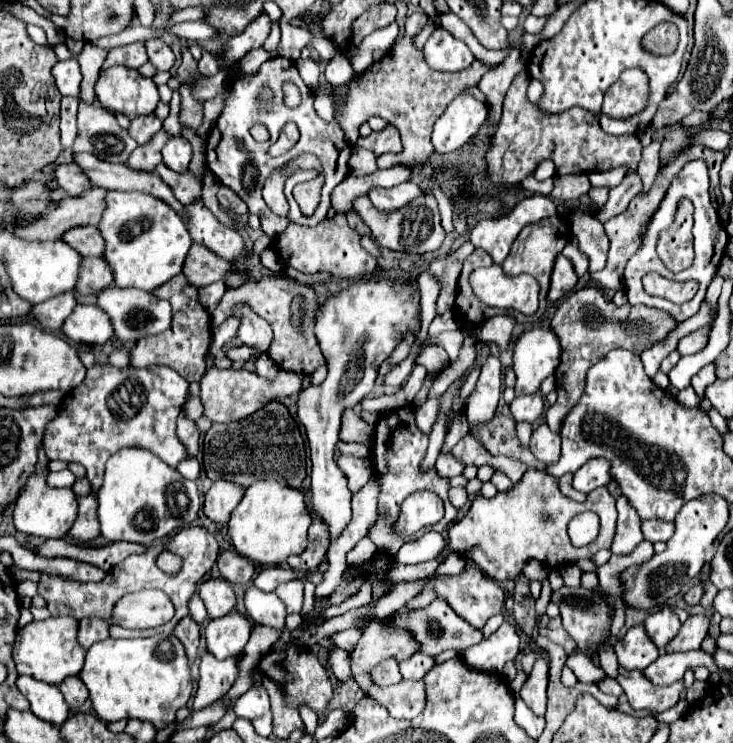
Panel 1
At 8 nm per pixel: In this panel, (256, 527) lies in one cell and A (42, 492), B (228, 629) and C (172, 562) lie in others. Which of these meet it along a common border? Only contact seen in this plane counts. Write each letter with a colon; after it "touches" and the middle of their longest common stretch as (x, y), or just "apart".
A: apart
B: apart
C: apart

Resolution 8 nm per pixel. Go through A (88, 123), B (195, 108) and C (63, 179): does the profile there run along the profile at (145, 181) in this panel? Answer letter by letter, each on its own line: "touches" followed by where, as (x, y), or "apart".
A: touches (99, 157)
B: apart
C: touches (83, 172)

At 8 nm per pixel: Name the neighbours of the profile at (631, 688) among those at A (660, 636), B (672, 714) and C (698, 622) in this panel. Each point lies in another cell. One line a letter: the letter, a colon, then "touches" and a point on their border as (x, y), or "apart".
A: apart
B: touches (668, 708)
C: apart

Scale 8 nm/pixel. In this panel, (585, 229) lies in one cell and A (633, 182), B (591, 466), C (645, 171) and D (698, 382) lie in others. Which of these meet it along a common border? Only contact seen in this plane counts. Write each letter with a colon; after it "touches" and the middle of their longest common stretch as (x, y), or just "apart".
A: touches (598, 220)
B: apart
C: apart
D: apart

